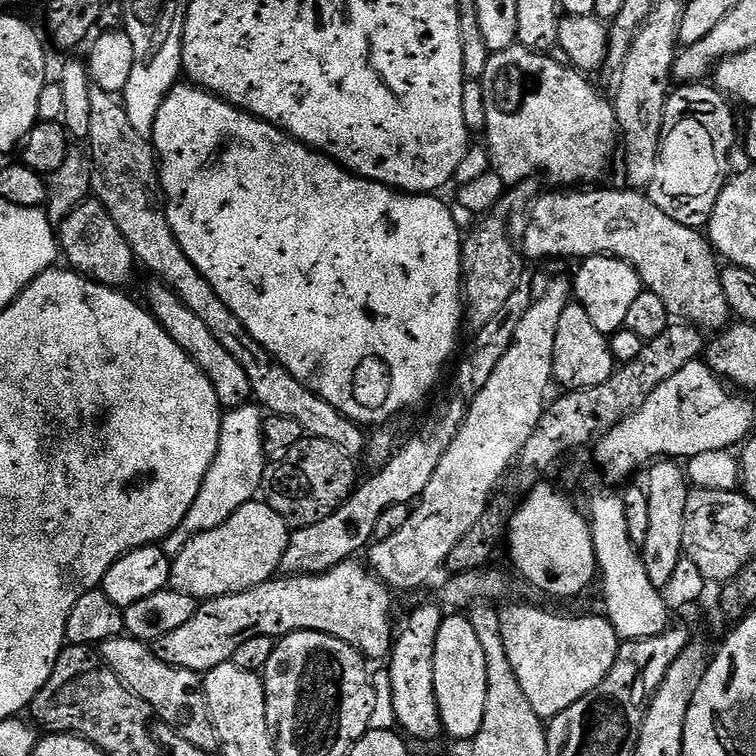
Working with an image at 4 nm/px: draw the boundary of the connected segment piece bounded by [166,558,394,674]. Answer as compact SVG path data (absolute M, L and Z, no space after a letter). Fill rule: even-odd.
M353 558L313 576L284 574L245 592L203 601L190 619L182 622L182 626L166 638L167 659L179 668L203 674L214 670L214 666L229 663L234 650L238 650L246 638L279 638L292 632L321 632L346 642L358 650L365 661L387 661L394 643L394 592L375 572L358 561Z

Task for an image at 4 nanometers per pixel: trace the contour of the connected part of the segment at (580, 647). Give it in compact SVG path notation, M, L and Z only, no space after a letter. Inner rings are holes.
M524 608L512 620L508 657L514 674L522 686L522 694L530 698L534 714L550 722L562 710L574 706L578 698L590 694L610 674L618 658L622 639L603 615L555 616L540 608Z

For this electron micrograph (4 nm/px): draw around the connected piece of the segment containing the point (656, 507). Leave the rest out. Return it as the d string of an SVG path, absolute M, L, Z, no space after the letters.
M661 458L647 469L649 472L646 491L650 502L650 526L642 532L642 555L650 581L661 590L666 586L666 582L670 582L670 574L674 574L675 567L684 556L682 532L686 530L686 502L690 481L685 469L681 465L679 468L676 464L679 463L675 459Z

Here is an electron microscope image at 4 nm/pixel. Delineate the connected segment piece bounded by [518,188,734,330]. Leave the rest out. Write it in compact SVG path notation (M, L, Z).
M608 188L605 192L580 192L584 190L552 190L556 192L545 191L536 197L530 205L530 211L527 213L528 225L524 228L524 237L519 237L518 244L522 249L523 255L529 261L544 260L547 256L580 256L579 258L587 258L589 256L617 256L619 260L627 260L636 268L636 272L640 275L641 282L644 283L645 289L658 294L658 298L662 298L668 306L669 313L676 314L681 312L683 319L689 324L696 325L701 330L723 330L728 327L733 319L734 313L732 307L726 302L726 290L722 288L720 281L721 265L716 265L718 261L717 253L714 251L707 235L703 231L691 228L690 226L682 226L682 222L674 222L674 218L670 218L670 214L662 214L662 210L658 210L658 206L654 206L654 202L640 190L623 190L619 192L616 188Z

